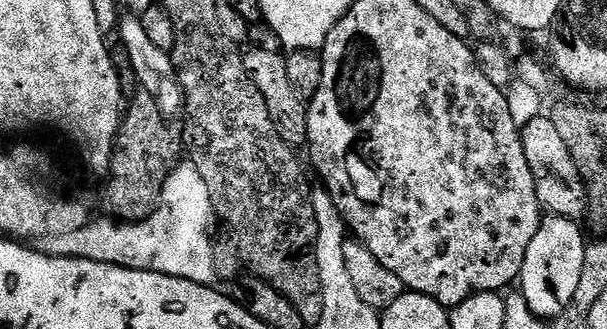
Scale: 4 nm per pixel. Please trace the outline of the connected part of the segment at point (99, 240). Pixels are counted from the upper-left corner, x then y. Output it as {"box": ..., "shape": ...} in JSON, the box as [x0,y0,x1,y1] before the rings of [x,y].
{"box":[41,162,216,286],"shape":[[[189,162],[179,163],[172,174],[164,182],[158,202],[150,215],[137,222],[119,222],[109,218],[91,219],[80,230],[72,230],[72,234],[56,234],[47,236],[41,241],[41,251],[48,256],[71,256],[92,262],[104,262],[121,268],[131,268],[141,272],[159,272],[165,276],[184,278],[188,282],[196,282],[207,286],[215,283],[216,277],[212,266],[212,250],[214,241],[210,227],[216,224],[212,198],[208,198],[208,186],[204,186],[204,178],[200,178],[200,170]]]}

